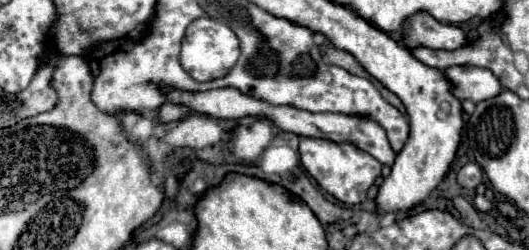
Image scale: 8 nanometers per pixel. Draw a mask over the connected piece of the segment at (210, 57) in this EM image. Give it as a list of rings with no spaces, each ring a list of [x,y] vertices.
[[[203,17],[187,27],[187,33],[181,43],[181,65],[187,73],[191,73],[193,79],[209,81],[209,79],[225,77],[229,69],[235,65],[237,57],[239,57],[239,39],[225,23]]]

